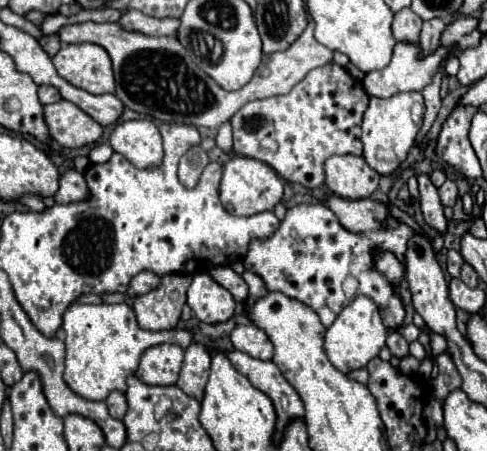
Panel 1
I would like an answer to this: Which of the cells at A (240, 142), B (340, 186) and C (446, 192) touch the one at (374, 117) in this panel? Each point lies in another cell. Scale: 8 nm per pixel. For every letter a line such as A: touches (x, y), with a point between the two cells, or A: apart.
A: touches (361, 142)
B: touches (368, 163)
C: apart

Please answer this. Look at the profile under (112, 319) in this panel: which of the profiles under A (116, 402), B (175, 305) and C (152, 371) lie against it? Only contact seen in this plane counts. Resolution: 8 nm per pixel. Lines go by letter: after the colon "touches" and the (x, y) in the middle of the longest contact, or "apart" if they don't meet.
A: touches (113, 391)
B: touches (146, 328)
C: touches (155, 345)

